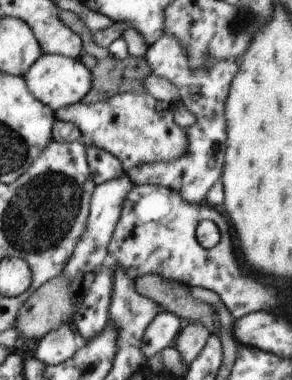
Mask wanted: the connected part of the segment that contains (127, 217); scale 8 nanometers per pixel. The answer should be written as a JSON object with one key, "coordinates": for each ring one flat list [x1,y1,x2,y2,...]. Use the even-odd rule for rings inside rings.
{"coordinates":[[151,184,135,185,131,188,131,192,124,199,119,222,115,224,114,237,107,247,107,260,120,266,132,280,142,278,144,275,156,275,160,276,162,280,177,282,189,288,196,286,196,288,212,290,235,321,248,313,271,311,272,306,276,306,274,290,262,286,260,282,256,282,240,272,240,266,236,264,236,258,232,254,228,226,226,226,226,222,222,222,222,216,205,202,188,204,188,201,183,200,178,192,174,192,170,188],[202,220,210,220,220,232,220,240,208,250,198,243,195,236,196,226]]}

